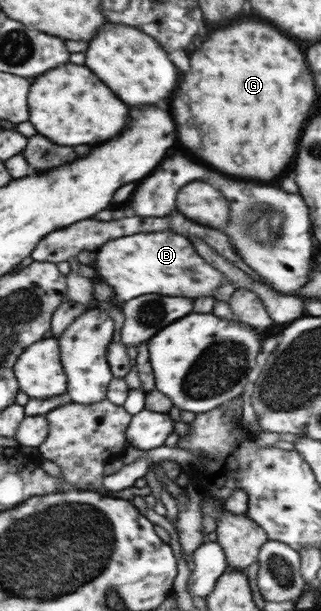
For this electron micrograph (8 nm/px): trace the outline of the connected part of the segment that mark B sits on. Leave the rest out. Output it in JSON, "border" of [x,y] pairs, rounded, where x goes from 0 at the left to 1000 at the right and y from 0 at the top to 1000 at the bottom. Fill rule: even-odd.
{"border":[[[502,378],[427,381],[402,386],[336,393],[293,411],[296,432],[287,440],[299,453],[346,470],[355,488],[389,494],[439,481],[514,481],[514,484],[657,484],[657,475],[676,471],[688,462],[707,462],[676,442],[664,442],[651,432],[639,432],[614,416],[607,403],[586,388],[545,380]]]}

